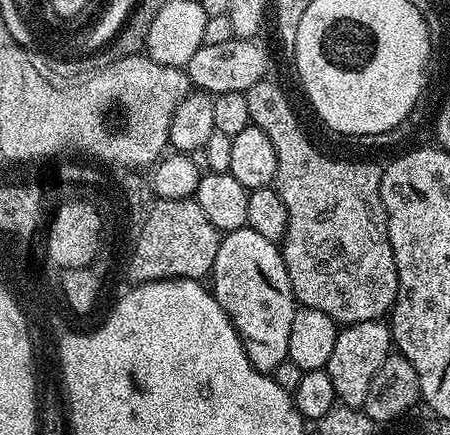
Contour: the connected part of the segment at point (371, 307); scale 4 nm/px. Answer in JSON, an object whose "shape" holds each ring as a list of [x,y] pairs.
{"shape":[[[264,79],[257,86],[257,124],[265,135],[269,135],[269,143],[277,151],[277,171],[273,182],[274,188],[278,189],[281,199],[285,203],[287,212],[287,234],[283,236],[281,242],[281,252],[283,262],[289,275],[291,289],[295,293],[295,300],[302,308],[316,309],[329,319],[333,319],[340,326],[352,325],[353,323],[365,323],[366,321],[378,321],[386,318],[390,314],[392,306],[395,304],[395,296],[399,290],[399,280],[397,279],[397,263],[393,259],[393,247],[389,243],[389,231],[387,230],[387,212],[381,199],[381,179],[383,178],[383,169],[375,166],[371,161],[338,161],[335,157],[326,157],[313,142],[307,138],[305,130],[299,126],[299,121],[295,118],[295,113],[291,110],[291,101],[287,98],[287,93],[275,81]]]}

